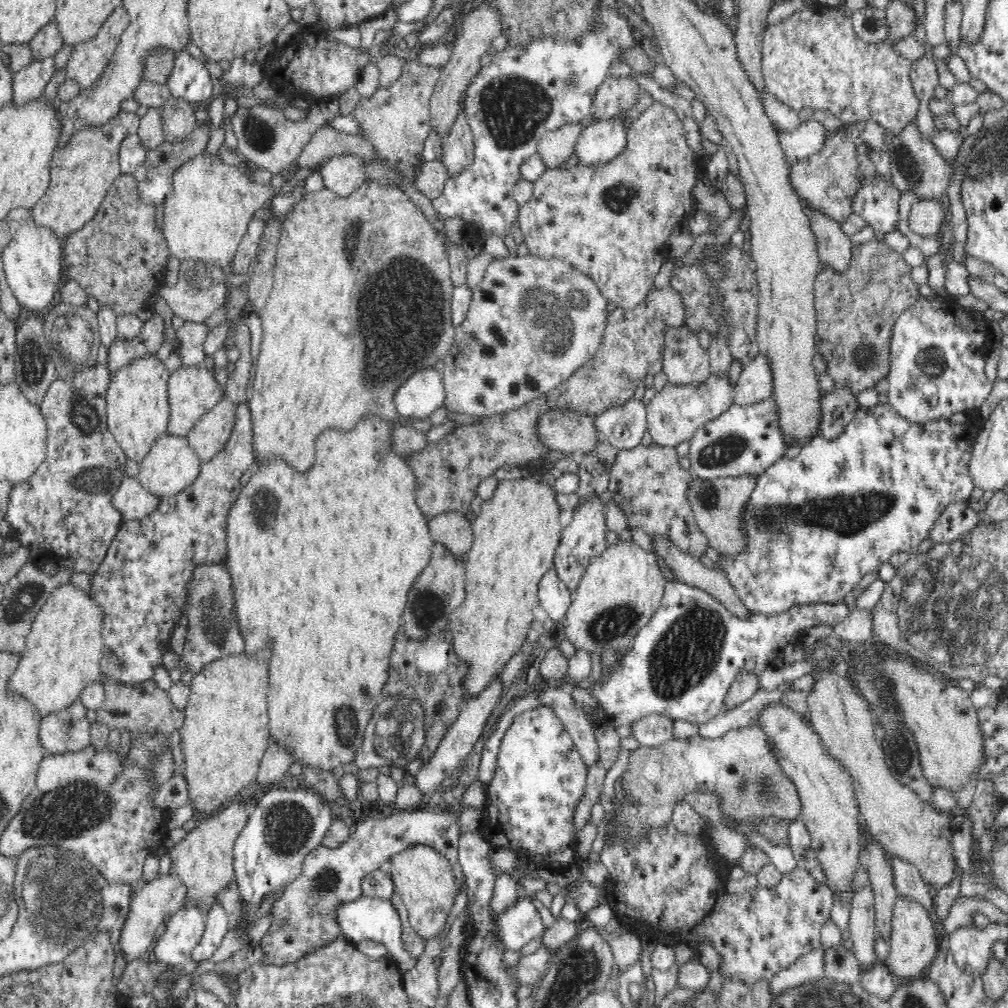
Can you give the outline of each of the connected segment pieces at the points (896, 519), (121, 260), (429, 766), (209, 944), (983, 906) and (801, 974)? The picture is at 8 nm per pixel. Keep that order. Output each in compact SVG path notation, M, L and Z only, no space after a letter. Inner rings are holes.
M878 403L873 408L860 407L855 418L838 438L825 440L820 436L814 437L800 447L798 456L780 458L757 478L741 514L744 533L746 533L745 547L740 550L736 558L726 558L726 556L718 558L723 576L733 586L741 604L747 610L776 615L782 611L787 611L798 603L810 605L814 601L836 602L836 599L846 598L861 578L864 578L868 573L878 572L880 565L884 562L894 561L897 553L907 552L911 554L916 552L921 542L929 538L936 519L951 502L968 500L974 488L974 483L969 476L969 462L972 458L972 446L976 442L976 432L974 432L976 426L970 426L970 424L954 425L948 419L936 420L934 421L934 434L924 435L914 434L916 426L914 428L912 426L914 426L912 422L899 416L890 405Z
M121 173L96 214L83 227L68 233L62 241L63 261L68 266L69 277L76 280L100 306L112 305L116 316L126 313L141 315L140 308L145 307L152 294L164 284L163 276L170 254L163 231L154 221L155 214L156 207L152 203L141 201L134 175Z
M500 677L492 679L488 686L481 690L475 697L468 697L462 703L459 711L459 715L455 718L451 727L447 730L444 735L442 742L438 745L435 754L424 763L422 768L414 775L416 781L415 786L417 786L421 791L423 791L423 796L430 796L432 792L440 790L442 788L441 782L452 775L455 768L460 768L464 758L472 752L474 748L474 743L478 742L480 734L482 734L482 729L486 724L486 720L490 718L494 706L498 704L498 700L504 694L504 689L502 689L502 680Z
M216 897L206 916L205 932L200 943L193 949L191 959L197 964L210 959L211 955L221 946L227 930L228 916L222 902Z
M956 898L948 917L942 922L940 932L942 937L948 937L958 928L974 928L974 914L1004 914L989 901L971 901Z
M824 947L818 948L804 956L800 956L796 962L788 968L777 972L769 981L771 990L771 1002L786 990L812 981L824 979Z

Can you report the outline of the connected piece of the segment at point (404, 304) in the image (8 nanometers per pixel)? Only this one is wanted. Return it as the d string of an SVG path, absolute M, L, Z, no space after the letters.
M372 181L361 184L346 198L326 188L316 193L306 193L305 198L293 207L282 224L280 242L276 248L272 292L259 314L263 337L256 362L253 395L248 402L253 419L252 446L259 455L254 465L259 467L261 463L268 462L268 459L276 458L274 454L276 450L280 450L280 454L284 454L280 458L288 458L292 466L312 466L316 434L320 434L324 426L342 426L352 430L352 427L368 413L380 414L381 418L388 419L389 422L400 421L395 410L394 392L414 371L422 367L432 367L438 360L446 360L452 349L455 339L455 326L451 317L453 288L448 253L443 239L438 236L418 204L403 190L388 185L387 182Z

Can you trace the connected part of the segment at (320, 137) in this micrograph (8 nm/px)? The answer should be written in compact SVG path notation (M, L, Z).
M321 125L311 135L311 140L297 156L293 166L301 168L317 168L332 155L350 152L359 155L363 160L376 158L376 147L362 137L347 132L337 131L332 126Z

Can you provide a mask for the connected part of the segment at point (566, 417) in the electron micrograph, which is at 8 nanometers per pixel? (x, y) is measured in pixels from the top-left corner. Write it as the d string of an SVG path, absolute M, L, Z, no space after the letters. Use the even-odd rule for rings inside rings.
M552 408L538 418L538 439L551 450L560 450L562 453L581 451L588 454L602 439L594 429L594 418L587 417L568 409Z

